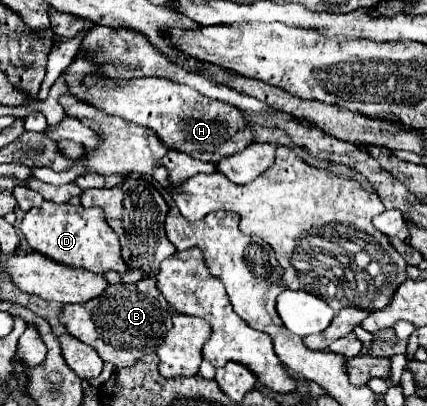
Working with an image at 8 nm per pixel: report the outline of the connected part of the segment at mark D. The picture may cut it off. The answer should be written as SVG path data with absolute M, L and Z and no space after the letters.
M43 202L41 208L33 208L23 216L19 232L25 236L27 244L35 252L51 258L53 262L59 262L71 268L83 268L95 274L105 274L109 270L117 274L129 272L127 264L121 258L119 238L111 228L107 228L103 210L99 208L87 210L81 204L71 206L71 204Z

